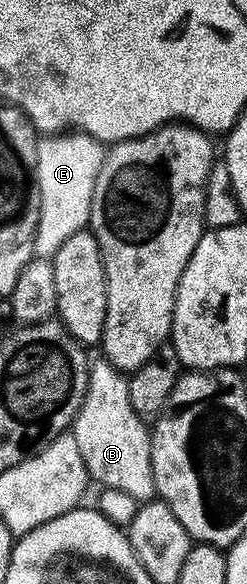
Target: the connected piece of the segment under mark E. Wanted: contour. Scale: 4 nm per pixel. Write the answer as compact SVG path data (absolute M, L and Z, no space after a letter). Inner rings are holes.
M68 130L62 134L47 134L42 137L37 146L37 162L33 166L35 172L34 187L41 198L39 225L35 239L35 256L39 258L54 257L55 252L69 238L69 234L77 234L88 227L91 219L91 199L97 174L103 165L105 148L100 141L94 140L87 132Z

